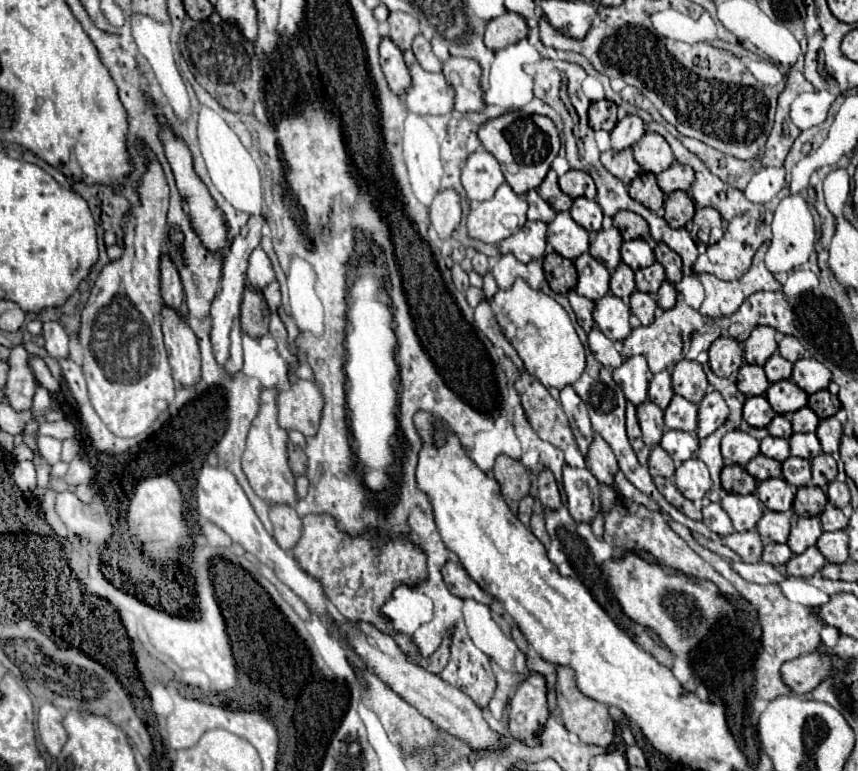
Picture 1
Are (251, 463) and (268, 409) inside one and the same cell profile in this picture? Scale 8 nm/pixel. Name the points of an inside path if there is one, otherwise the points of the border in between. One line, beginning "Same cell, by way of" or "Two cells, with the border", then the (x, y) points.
Same cell, by way of (254, 464)

